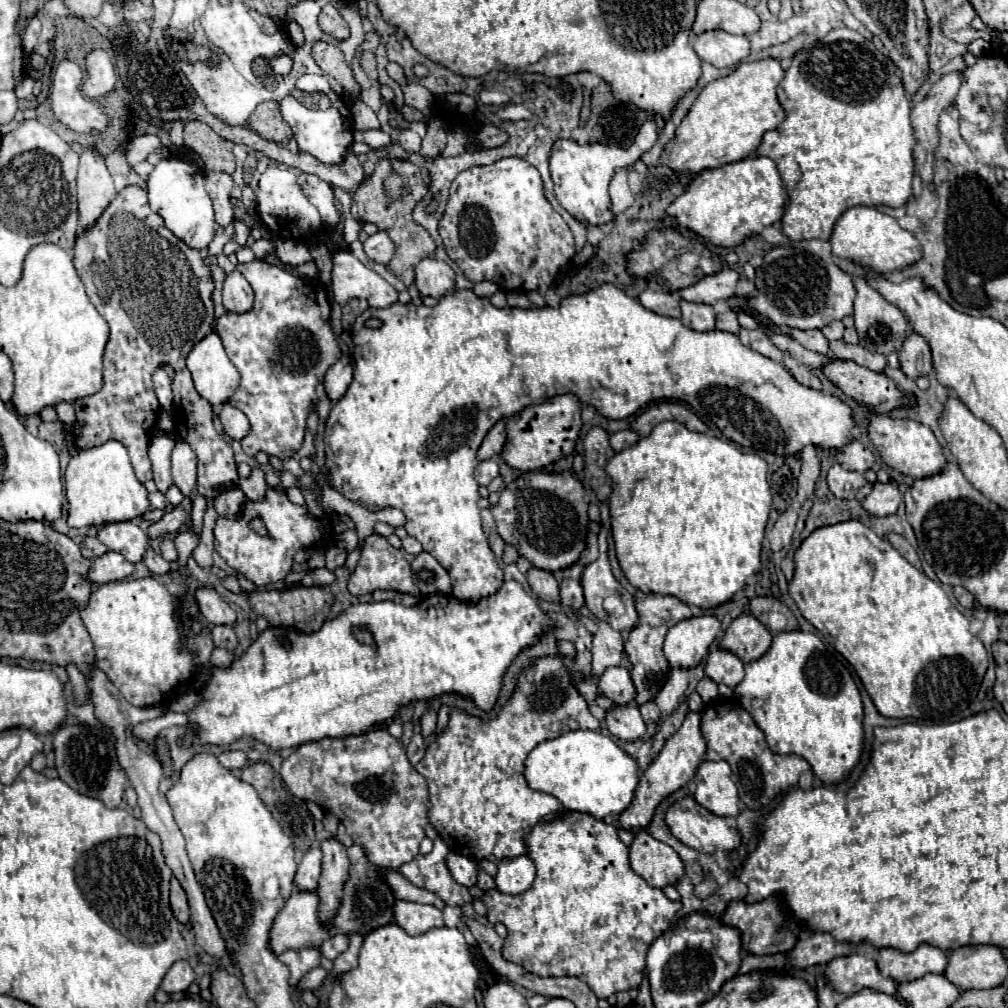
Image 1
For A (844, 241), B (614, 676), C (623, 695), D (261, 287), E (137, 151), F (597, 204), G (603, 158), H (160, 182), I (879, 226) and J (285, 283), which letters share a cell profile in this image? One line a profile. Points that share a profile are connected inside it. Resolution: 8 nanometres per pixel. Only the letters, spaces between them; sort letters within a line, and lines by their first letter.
A I
B C
D J
E
F G
H

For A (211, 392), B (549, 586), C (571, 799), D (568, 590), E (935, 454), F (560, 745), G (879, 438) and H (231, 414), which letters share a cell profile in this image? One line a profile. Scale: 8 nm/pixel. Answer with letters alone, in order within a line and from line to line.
A
B
C F
D
E G
H

